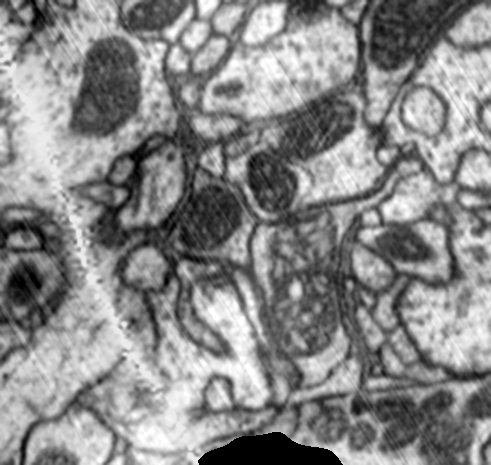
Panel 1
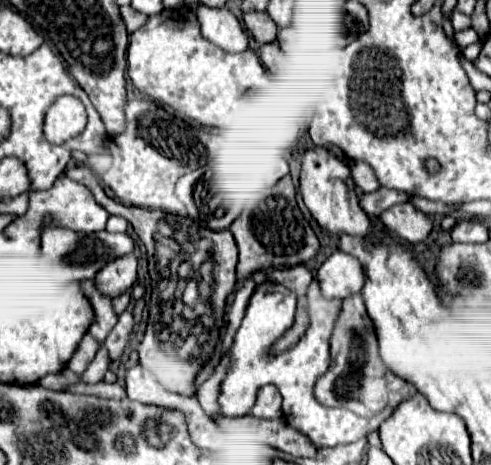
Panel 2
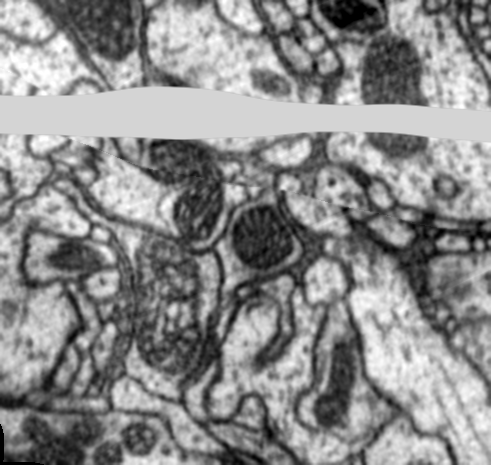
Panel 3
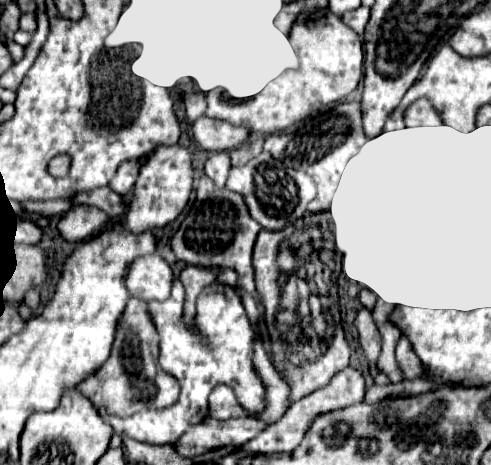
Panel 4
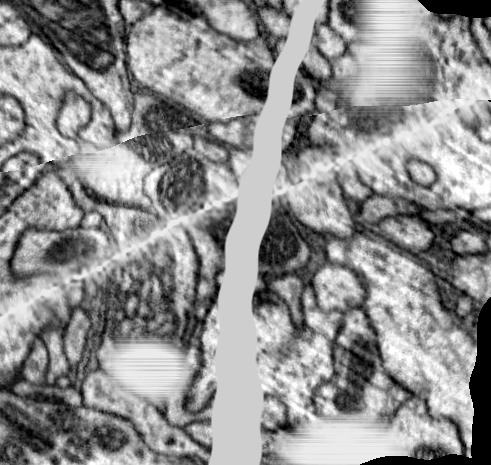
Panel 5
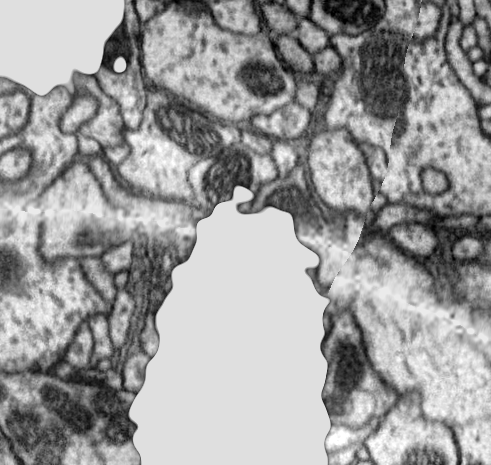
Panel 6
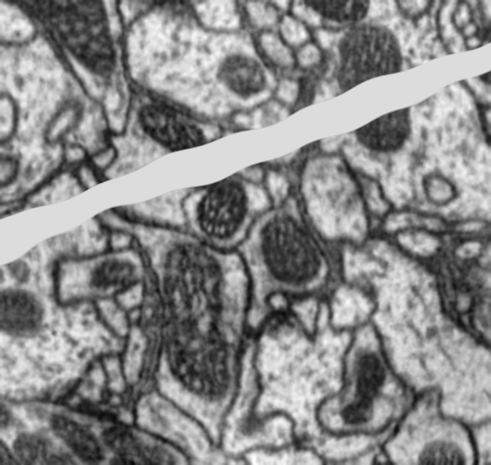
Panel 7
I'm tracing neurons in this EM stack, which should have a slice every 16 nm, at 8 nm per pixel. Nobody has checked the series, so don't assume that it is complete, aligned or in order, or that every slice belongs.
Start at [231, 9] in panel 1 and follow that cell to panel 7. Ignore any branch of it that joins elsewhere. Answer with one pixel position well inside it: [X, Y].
[262, 16]

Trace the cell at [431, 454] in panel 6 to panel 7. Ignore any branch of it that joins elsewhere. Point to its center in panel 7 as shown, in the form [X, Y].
[437, 457]

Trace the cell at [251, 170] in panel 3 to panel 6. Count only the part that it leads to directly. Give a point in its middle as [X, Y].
[261, 145]

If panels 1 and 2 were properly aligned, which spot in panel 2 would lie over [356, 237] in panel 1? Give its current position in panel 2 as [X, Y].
[131, 244]

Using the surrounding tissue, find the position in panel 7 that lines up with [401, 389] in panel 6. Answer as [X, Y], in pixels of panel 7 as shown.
[419, 391]

